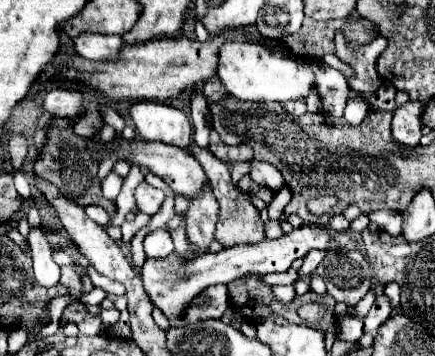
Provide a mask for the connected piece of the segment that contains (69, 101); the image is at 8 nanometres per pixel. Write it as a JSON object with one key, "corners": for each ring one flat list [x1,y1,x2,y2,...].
{"corners":[[53,88,45,100,45,112,49,116,79,116,83,110,83,94,75,88]]}

